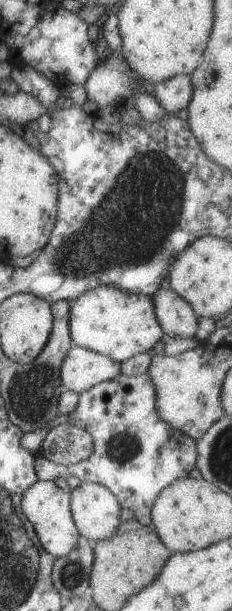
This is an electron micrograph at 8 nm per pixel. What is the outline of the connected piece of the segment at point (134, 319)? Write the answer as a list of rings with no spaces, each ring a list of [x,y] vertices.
[[[98,286],[78,299],[71,302],[70,308],[70,335],[72,346],[80,346],[87,350],[105,355],[115,362],[125,362],[135,355],[152,349],[165,334],[156,319],[151,296],[131,294],[116,289],[116,286]]]

